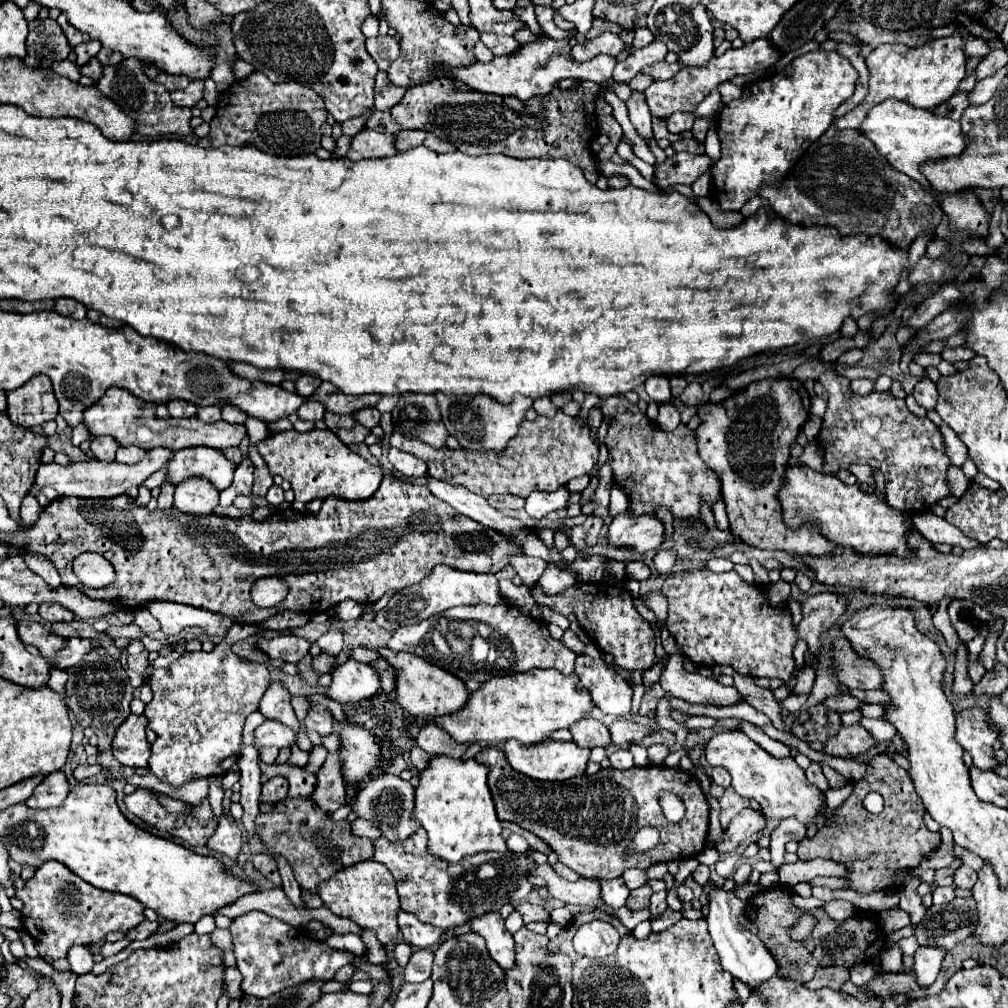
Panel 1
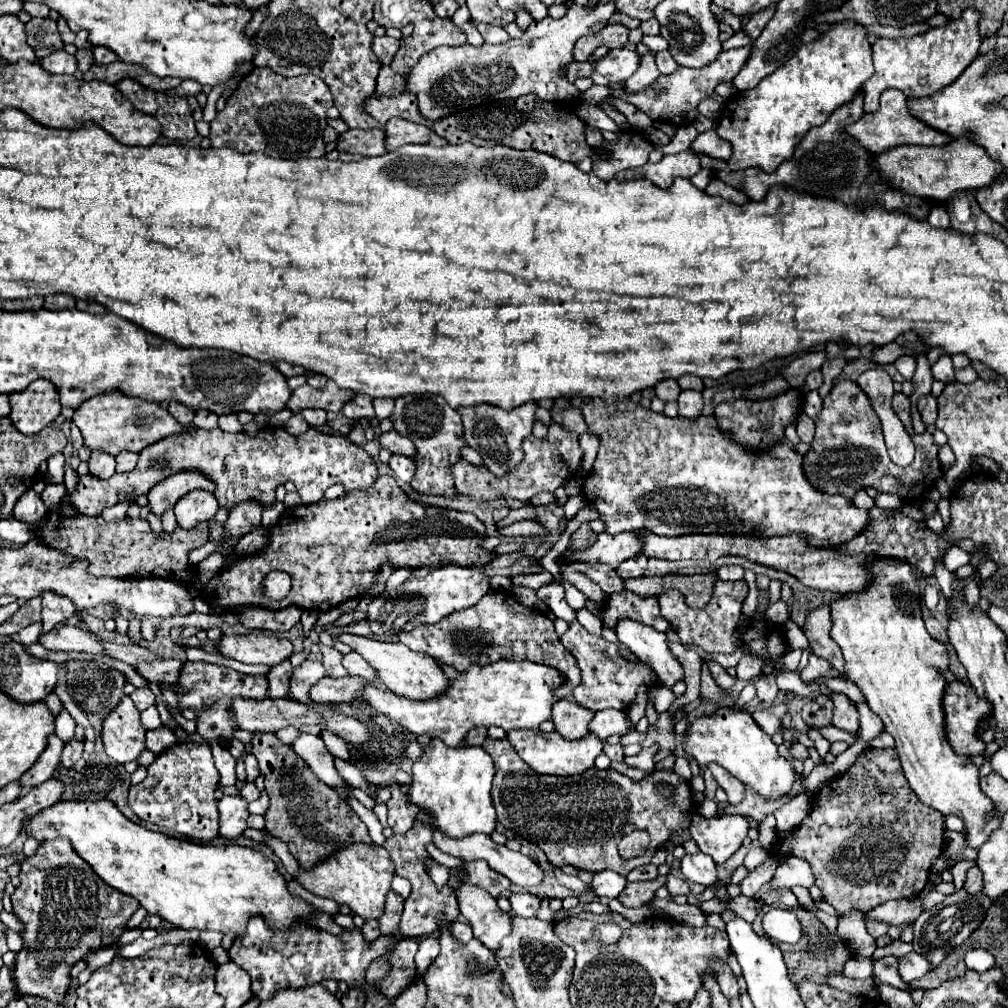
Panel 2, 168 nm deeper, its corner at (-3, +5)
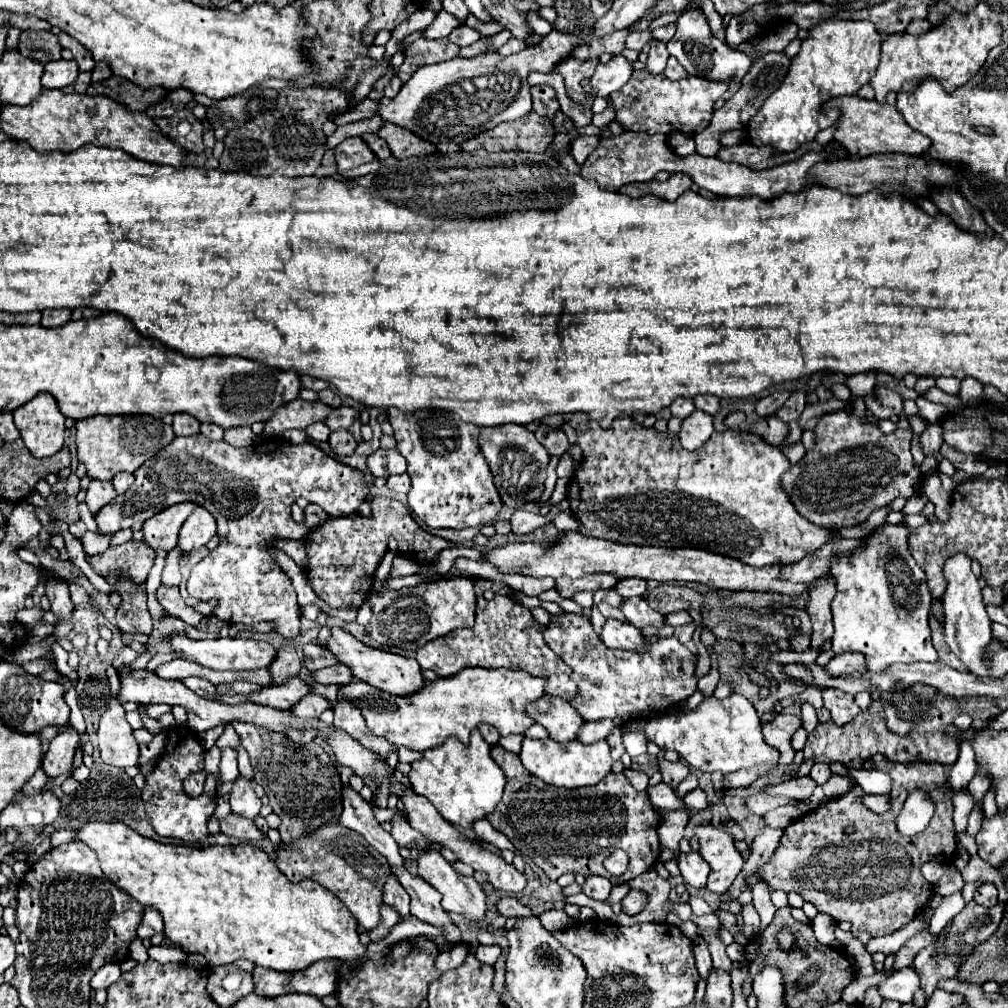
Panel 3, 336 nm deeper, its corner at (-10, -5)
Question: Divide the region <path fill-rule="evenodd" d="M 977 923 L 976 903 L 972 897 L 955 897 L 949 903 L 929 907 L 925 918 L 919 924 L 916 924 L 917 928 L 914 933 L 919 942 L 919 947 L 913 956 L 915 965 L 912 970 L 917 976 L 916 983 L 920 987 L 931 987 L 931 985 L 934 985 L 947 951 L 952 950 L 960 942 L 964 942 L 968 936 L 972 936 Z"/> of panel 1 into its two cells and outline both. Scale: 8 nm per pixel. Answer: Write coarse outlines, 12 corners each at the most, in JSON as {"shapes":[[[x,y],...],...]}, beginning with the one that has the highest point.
{"shapes":[[[972,897],[933,905],[914,935],[952,950],[972,936]],[[917,948],[912,967],[916,983],[931,987],[937,980],[948,949]]]}

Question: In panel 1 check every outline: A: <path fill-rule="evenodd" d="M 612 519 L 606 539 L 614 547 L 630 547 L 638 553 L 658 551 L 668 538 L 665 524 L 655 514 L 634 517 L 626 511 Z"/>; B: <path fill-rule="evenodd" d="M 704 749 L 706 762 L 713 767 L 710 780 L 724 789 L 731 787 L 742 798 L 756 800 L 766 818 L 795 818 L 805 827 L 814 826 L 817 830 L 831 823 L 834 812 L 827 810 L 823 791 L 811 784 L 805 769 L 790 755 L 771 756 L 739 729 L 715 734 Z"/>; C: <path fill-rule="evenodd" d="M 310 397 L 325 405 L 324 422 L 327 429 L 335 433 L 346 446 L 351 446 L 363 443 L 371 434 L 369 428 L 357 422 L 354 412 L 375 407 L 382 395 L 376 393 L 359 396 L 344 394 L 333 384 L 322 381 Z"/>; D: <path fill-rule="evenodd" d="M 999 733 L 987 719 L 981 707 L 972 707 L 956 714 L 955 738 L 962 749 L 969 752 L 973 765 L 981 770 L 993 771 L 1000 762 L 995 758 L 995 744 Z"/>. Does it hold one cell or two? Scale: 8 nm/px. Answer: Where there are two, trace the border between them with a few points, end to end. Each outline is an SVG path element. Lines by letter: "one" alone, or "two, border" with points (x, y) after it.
A: one
B: two, border (712, 766), (722, 765), (726, 769), (731, 779), (731, 786)
C: two, border (326, 411), (329, 410), (341, 414), (350, 413), (353, 415)
D: one

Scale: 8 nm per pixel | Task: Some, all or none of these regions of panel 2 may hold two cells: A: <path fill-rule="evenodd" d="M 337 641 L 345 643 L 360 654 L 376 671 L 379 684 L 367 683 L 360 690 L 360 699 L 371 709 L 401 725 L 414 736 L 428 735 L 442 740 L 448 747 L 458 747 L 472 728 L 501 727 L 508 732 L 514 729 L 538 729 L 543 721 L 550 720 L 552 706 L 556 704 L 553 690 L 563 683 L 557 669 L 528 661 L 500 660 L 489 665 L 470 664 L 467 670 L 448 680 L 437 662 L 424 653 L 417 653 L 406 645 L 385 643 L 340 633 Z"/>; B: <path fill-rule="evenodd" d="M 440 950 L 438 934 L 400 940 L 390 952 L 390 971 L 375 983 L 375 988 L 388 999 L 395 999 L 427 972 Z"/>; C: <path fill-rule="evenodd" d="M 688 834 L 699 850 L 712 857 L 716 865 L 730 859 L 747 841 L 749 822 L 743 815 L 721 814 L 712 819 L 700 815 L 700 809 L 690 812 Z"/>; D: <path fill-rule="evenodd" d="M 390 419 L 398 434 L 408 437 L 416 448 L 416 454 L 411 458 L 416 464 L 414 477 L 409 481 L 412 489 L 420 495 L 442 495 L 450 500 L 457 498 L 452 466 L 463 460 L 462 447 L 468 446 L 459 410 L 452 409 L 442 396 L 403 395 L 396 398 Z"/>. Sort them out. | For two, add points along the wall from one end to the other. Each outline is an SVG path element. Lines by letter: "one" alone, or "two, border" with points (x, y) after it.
A: two, border (449, 680), (439, 693), (425, 700), (401, 696), (380, 683)
B: two, border (418, 939), (414, 962), (416, 971), (420, 976)
C: one
D: one

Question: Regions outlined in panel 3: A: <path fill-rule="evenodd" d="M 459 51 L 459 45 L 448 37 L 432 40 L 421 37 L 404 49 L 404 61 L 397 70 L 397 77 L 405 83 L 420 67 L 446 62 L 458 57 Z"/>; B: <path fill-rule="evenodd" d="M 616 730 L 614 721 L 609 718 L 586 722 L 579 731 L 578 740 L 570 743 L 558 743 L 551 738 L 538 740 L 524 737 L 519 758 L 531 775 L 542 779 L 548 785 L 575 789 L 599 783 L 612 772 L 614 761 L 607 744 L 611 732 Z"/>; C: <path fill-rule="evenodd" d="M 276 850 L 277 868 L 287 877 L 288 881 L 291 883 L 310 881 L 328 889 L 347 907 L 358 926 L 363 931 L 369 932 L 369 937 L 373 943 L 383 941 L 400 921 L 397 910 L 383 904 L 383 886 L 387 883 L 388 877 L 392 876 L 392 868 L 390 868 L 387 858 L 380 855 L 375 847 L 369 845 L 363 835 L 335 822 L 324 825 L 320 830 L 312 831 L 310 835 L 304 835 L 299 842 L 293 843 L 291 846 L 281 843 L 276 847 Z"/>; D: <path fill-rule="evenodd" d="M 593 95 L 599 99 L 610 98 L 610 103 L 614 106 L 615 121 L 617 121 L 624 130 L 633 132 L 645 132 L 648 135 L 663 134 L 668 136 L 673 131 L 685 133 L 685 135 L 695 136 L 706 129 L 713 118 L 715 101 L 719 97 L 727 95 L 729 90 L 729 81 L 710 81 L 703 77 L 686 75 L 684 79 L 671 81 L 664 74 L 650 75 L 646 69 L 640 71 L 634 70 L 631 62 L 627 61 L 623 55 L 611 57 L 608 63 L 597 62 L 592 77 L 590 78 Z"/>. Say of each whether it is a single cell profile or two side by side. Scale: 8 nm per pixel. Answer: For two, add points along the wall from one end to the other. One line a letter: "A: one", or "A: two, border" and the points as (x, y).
A: one
B: two, border (577, 740), (585, 743), (602, 739), (606, 740)
C: two, border (382, 903), (379, 912), (380, 920), (377, 926), (369, 932)
D: two, border (634, 70), (619, 88), (613, 90), (607, 96)

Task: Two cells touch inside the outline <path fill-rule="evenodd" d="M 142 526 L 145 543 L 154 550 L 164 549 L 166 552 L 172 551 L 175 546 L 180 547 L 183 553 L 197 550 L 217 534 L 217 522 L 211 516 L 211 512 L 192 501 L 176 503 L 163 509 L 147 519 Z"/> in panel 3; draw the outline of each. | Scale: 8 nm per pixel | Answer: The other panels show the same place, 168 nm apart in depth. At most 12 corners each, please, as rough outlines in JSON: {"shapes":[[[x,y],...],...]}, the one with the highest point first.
{"shapes":[[[176,503],[142,525],[154,550],[178,546],[182,524],[198,503]],[[198,506],[179,530],[178,547],[191,552],[217,534],[211,512]]]}

